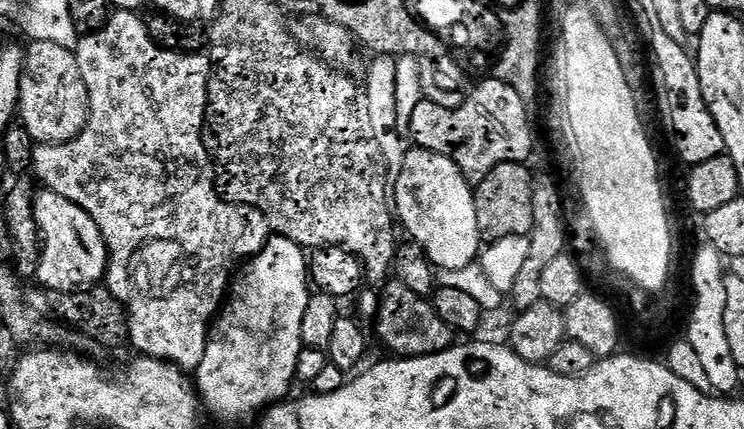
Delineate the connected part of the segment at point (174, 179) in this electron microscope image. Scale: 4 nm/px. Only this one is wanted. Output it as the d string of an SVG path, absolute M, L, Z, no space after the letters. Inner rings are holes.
M113 11L112 16L108 19L102 31L95 32L89 36L81 36L77 39L74 51L76 61L78 62L78 70L82 70L82 82L86 82L86 90L88 91L88 125L82 130L82 134L77 140L72 140L68 144L36 144L33 150L31 171L39 183L40 180L44 183L41 185L47 191L66 198L72 204L82 206L82 210L86 210L86 214L90 214L90 218L94 218L94 222L98 222L98 230L102 230L104 239L108 241L108 255L110 257L106 287L112 291L114 298L118 298L120 304L122 304L122 298L124 298L124 307L130 321L130 344L137 348L137 353L152 356L155 360L167 360L168 363L176 364L185 370L195 370L202 362L204 351L210 339L210 325L215 321L222 305L225 303L226 293L229 291L230 281L233 279L234 273L241 265L251 260L257 252L263 250L265 244L268 243L270 235L268 220L257 208L248 208L244 204L229 204L216 191L216 170L214 161L208 151L205 136L206 117L208 114L208 82L212 78L211 59L207 55L195 52L172 52L169 48L161 48L160 45L154 42L152 33L148 30L145 17L139 11ZM172 232L176 232L180 242L184 244L184 254L198 256L198 258L194 258L194 262L198 264L196 276L184 276L184 292L194 296L194 298L186 298L188 304L134 302L138 298L134 298L134 294L128 290L130 284L128 284L128 278L126 278L128 256L134 250L132 246L138 246L138 242L142 242L146 238L172 236ZM128 296L132 296L132 302L126 302Z

